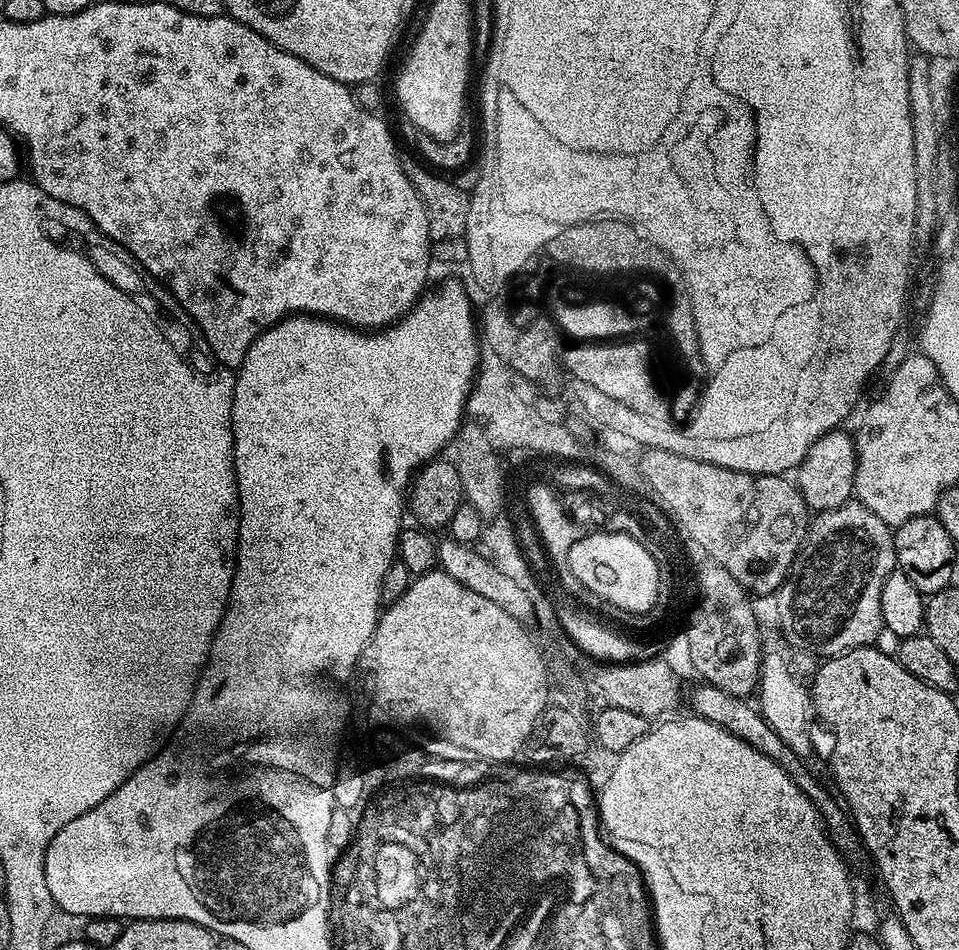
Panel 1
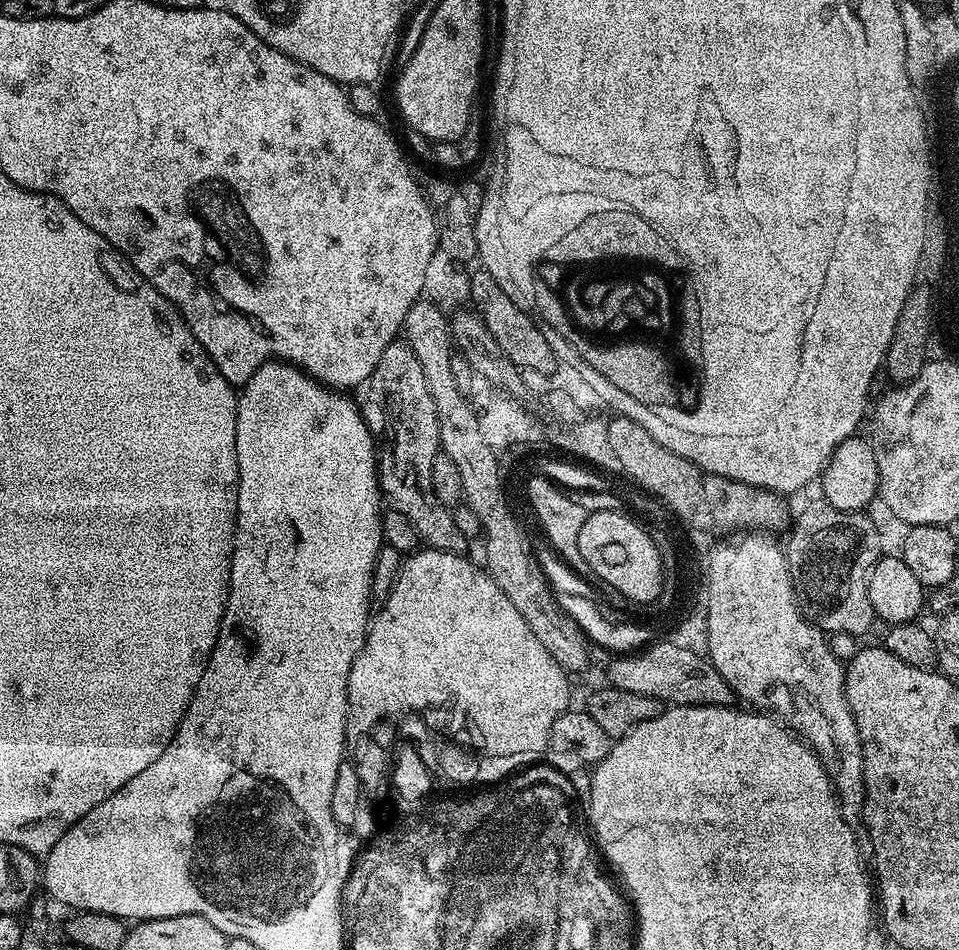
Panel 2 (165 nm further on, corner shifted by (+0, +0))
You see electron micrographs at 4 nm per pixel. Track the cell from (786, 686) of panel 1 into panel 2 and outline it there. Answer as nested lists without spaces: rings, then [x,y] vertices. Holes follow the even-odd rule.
[[[748,530],[743,534],[736,534],[731,537],[730,542],[725,542],[722,545],[716,545],[713,549],[716,551],[714,558],[714,576],[711,579],[711,590],[718,586],[718,604],[720,598],[724,598],[730,608],[730,618],[718,618],[718,620],[726,620],[720,624],[714,622],[707,622],[706,643],[708,642],[708,649],[706,655],[708,661],[714,666],[714,670],[718,670],[718,674],[722,674],[722,678],[726,678],[726,682],[732,687],[733,693],[737,697],[740,696],[745,705],[751,706],[756,710],[767,710],[769,713],[775,714],[787,727],[791,728],[793,732],[799,734],[803,739],[811,744],[816,756],[820,759],[821,764],[831,773],[832,787],[836,789],[836,799],[840,805],[840,812],[845,820],[848,818],[858,818],[862,816],[864,810],[864,799],[866,798],[866,782],[864,781],[864,759],[862,758],[862,742],[858,734],[858,726],[854,722],[854,714],[850,710],[850,706],[844,697],[844,669],[845,665],[831,653],[831,648],[828,645],[829,637],[822,629],[817,628],[812,621],[804,617],[804,613],[796,607],[796,595],[792,589],[792,579],[790,578],[790,570],[788,569],[788,557],[785,549],[780,548],[775,544],[771,535],[765,534],[760,530]]]

